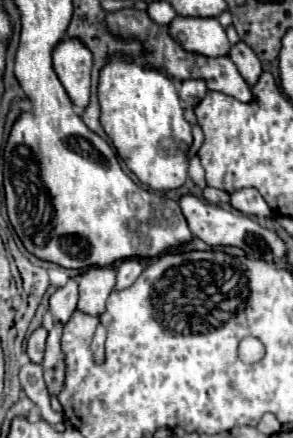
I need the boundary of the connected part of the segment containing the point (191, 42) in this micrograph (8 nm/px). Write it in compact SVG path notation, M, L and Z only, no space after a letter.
M176 16L168 24L168 30L172 30L172 38L176 38L184 50L192 50L194 54L208 54L210 58L228 56L230 42L216 18Z

